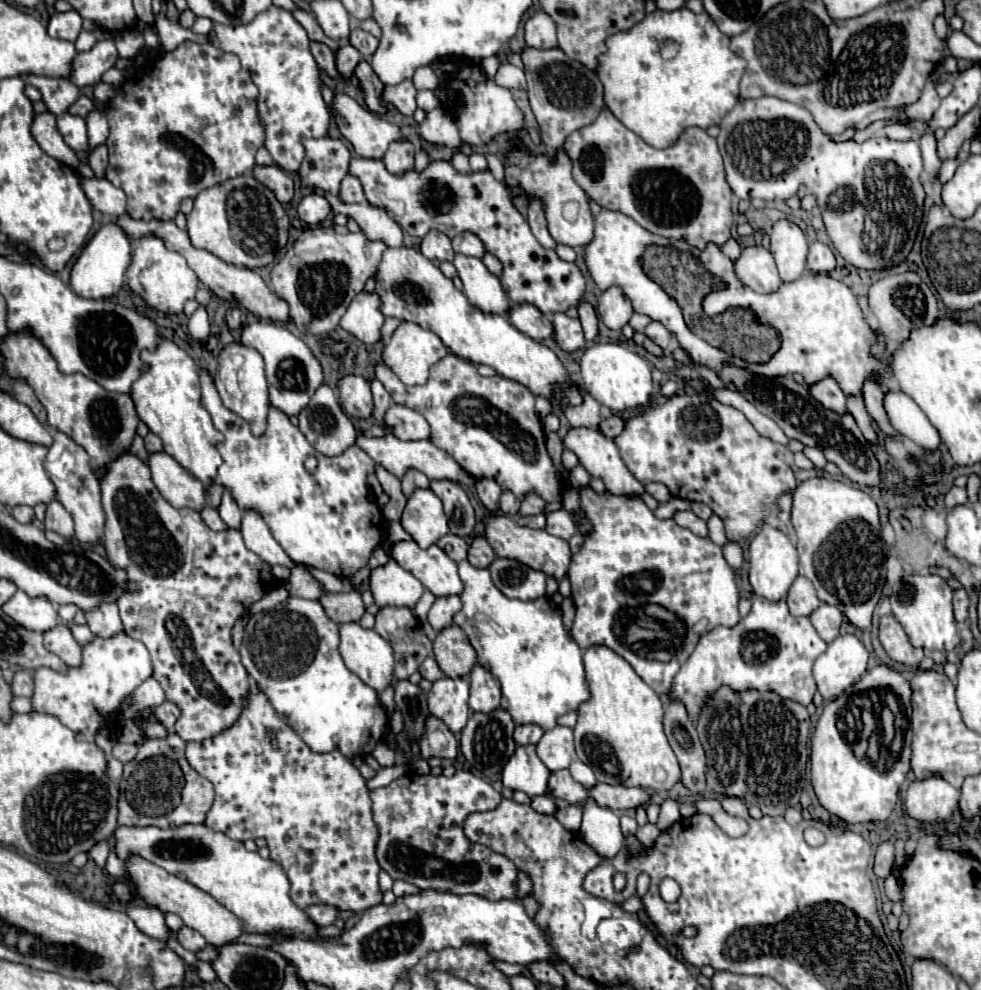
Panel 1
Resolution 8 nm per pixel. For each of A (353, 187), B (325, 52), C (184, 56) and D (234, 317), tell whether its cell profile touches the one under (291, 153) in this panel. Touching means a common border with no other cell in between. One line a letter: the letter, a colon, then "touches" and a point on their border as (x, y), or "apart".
A: apart
B: touches (314, 58)
C: touches (252, 81)
D: apart

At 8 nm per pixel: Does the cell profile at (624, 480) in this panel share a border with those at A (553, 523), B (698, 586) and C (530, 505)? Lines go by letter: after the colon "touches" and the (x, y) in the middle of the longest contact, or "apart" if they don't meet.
A: apart
B: touches (623, 493)
C: apart

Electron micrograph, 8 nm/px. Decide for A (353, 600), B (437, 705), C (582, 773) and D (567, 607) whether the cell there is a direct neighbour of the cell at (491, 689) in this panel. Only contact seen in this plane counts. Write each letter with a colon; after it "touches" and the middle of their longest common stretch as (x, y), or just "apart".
A: apart
B: touches (468, 694)
C: apart
D: apart

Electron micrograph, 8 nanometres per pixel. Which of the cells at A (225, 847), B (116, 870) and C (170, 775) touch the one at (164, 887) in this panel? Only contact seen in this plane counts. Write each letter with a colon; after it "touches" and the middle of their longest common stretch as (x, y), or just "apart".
A: touches (191, 884)
B: touches (127, 870)
C: apart

